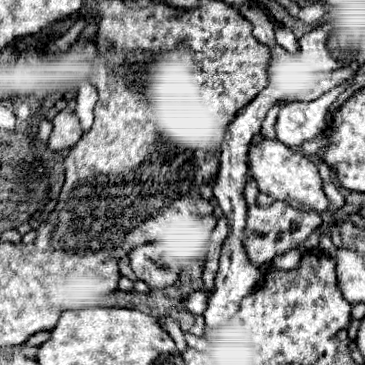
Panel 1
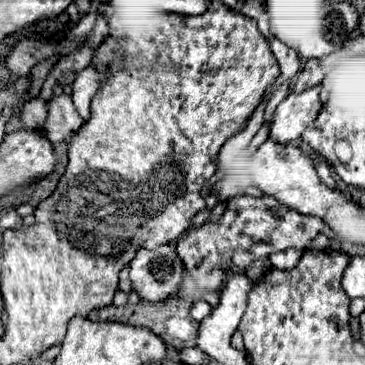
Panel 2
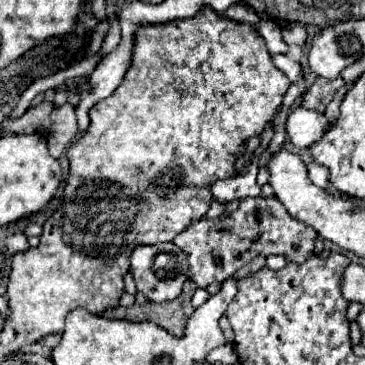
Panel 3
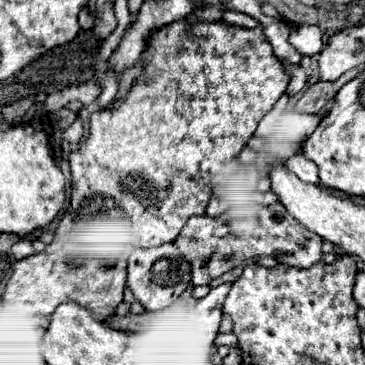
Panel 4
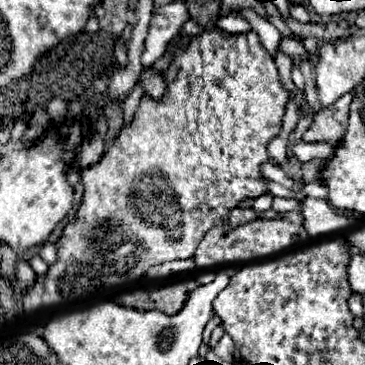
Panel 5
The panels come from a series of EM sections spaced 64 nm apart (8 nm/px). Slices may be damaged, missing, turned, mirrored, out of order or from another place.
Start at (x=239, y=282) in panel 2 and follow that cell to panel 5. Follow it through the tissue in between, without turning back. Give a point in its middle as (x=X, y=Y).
(x=133, y=353)

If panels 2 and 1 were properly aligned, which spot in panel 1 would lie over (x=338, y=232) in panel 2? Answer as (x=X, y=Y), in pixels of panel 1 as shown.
(x=333, y=231)

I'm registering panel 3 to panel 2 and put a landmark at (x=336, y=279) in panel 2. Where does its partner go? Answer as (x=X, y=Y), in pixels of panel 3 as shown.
(x=331, y=281)

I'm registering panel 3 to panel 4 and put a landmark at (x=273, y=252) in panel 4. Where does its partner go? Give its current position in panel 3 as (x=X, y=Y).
(x=271, y=253)

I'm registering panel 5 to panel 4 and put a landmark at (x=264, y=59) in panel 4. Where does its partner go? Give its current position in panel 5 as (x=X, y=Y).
(x=260, y=69)

